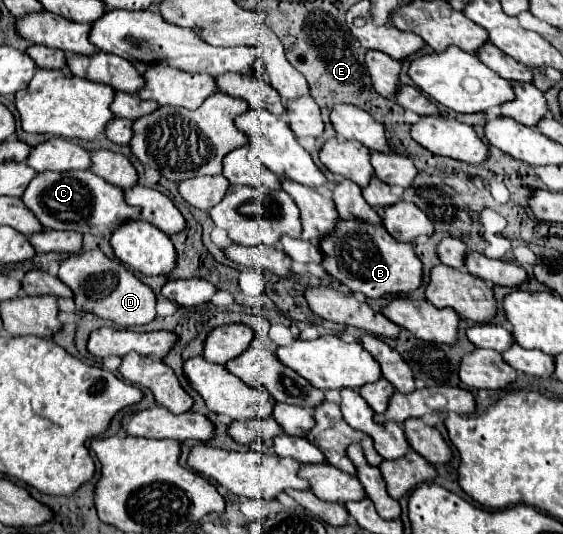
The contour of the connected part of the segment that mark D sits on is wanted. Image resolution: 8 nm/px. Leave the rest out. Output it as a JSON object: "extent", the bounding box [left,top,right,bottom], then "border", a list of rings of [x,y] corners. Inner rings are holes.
{"extent":[58,251,156,327],"border":[[[82,251],[72,255],[60,263],[58,277],[74,291],[74,303],[78,309],[86,313],[100,315],[102,319],[110,319],[122,327],[146,325],[156,317],[156,295],[144,285],[132,271],[128,271],[120,261],[108,259],[102,251]],[[110,281],[116,281],[110,291]]]}

